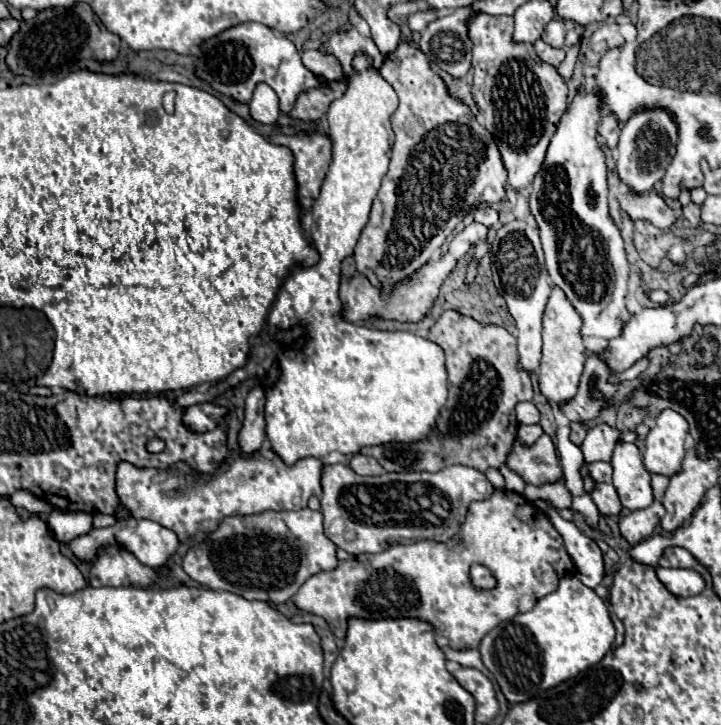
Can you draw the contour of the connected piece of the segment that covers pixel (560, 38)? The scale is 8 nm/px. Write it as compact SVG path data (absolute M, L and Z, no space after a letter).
M552 19L546 29L544 29L544 35L542 35L542 41L552 45L552 47L562 47L564 45L564 23L560 19Z

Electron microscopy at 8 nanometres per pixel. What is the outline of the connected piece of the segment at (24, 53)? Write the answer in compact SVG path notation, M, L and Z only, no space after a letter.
M76 3L70 9L54 7L40 11L34 19L24 21L18 33L6 45L6 65L14 75L24 77L64 77L68 75L78 61L94 59L100 63L110 63L118 57L120 37L110 33L104 25L100 27L98 17L86 3Z

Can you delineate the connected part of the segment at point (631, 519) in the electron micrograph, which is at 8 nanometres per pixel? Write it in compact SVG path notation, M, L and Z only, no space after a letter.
M654 501L646 509L632 511L632 513L628 513L620 519L620 535L630 545L638 545L640 541L644 541L652 535L654 527L658 525L662 515L664 515L664 507L662 507L660 501Z

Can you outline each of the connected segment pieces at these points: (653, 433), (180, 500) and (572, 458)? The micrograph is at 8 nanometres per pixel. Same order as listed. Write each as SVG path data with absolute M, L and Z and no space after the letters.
M664 409L656 417L656 425L648 431L646 437L646 451L642 455L646 469L650 473L660 473L666 477L680 471L686 435L686 419L672 409Z
M260 449L250 457L240 457L228 471L216 477L196 477L192 483L178 473L166 473L162 479L154 481L149 479L149 475L154 475L154 469L136 469L130 463L122 463L116 473L116 491L130 515L136 519L154 519L156 523L176 531L180 541L186 541L198 531L214 531L218 523L230 515L304 509L312 495L322 495L322 469L324 461L318 457L304 457L288 467L270 449Z
M560 427L556 435L558 435L556 447L560 451L560 465L562 465L562 471L564 471L564 477L566 477L566 485L568 485L568 489L574 497L586 495L584 481L582 481L582 475L580 475L580 465L584 463L584 457L582 457L580 447L574 445L568 439L570 427Z

